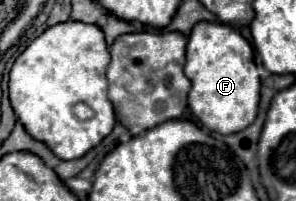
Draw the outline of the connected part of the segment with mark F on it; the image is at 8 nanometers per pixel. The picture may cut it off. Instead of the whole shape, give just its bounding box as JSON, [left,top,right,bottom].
[185,22,259,134]

